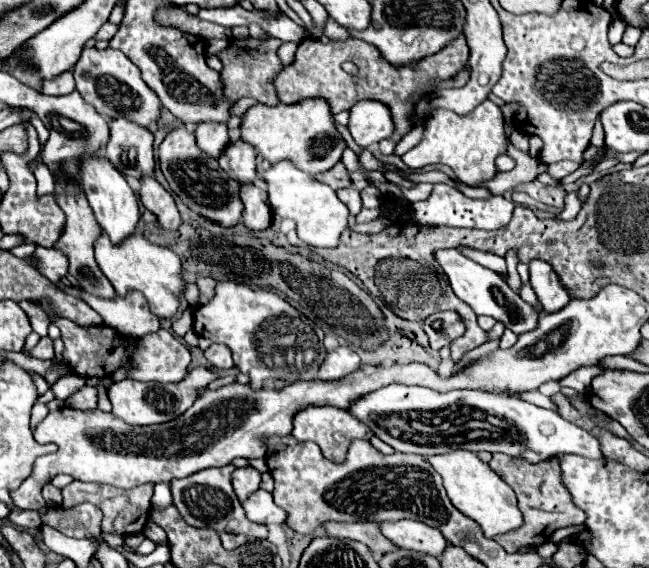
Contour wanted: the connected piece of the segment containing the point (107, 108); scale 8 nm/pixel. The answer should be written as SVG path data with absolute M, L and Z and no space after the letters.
M84 48L80 60L76 62L74 78L80 96L84 96L84 100L88 100L88 104L92 104L96 112L100 112L100 116L104 116L108 122L124 116L142 128L150 128L150 124L160 120L160 98L142 80L138 66L134 66L120 50Z

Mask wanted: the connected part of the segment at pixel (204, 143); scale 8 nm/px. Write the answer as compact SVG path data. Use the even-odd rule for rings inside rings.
M202 122L196 128L196 144L208 156L220 158L220 152L228 146L228 128L220 122Z

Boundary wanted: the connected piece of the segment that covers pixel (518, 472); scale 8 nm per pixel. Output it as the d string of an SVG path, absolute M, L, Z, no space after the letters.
M500 452L492 454L490 468L516 492L518 506L524 514L524 524L514 534L500 534L494 540L506 550L506 552L518 552L524 546L540 546L552 538L552 534L560 528L584 524L586 516L582 508L576 508L572 504L572 496L568 488L562 484L562 472L560 472L560 458L548 458L540 464L528 464L522 456L504 456Z

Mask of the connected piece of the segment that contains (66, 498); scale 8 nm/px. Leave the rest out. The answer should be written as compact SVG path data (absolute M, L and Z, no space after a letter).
M70 482L68 486L62 488L62 504L60 508L74 508L82 502L92 502L94 506L98 506L104 512L104 520L102 520L102 534L120 534L120 536L128 536L128 534L140 534L148 522L152 504L150 498L154 494L154 484L142 484L136 486L132 490L122 490L110 484L96 484L96 482Z

